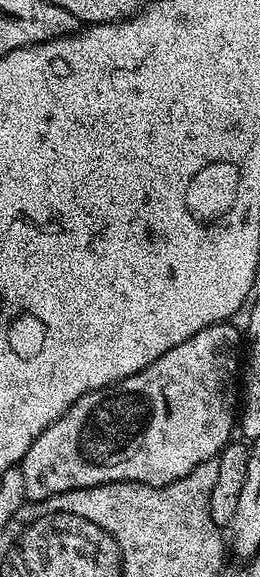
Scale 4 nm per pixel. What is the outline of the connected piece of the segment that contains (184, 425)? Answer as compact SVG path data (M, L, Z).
M225 322L206 326L206 330L198 330L198 334L186 338L186 342L178 342L178 346L174 346L174 350L166 350L166 354L162 354L162 358L150 362L150 366L146 366L138 374L134 374L118 384L100 388L96 392L88 392L82 398L78 398L78 402L70 406L66 415L58 418L58 422L54 422L35 440L30 446L30 450L24 455L24 459L20 461L18 467L22 474L25 497L29 501L35 502L69 492L75 488L93 488L95 484L113 484L116 480L133 480L139 484L149 484L160 488L164 484L169 484L190 474L190 470L194 470L194 466L219 456L225 444L229 443L231 436L228 435L234 432L234 421L238 416L238 373L242 368L242 332L241 329L239 332L234 325L235 323Z

